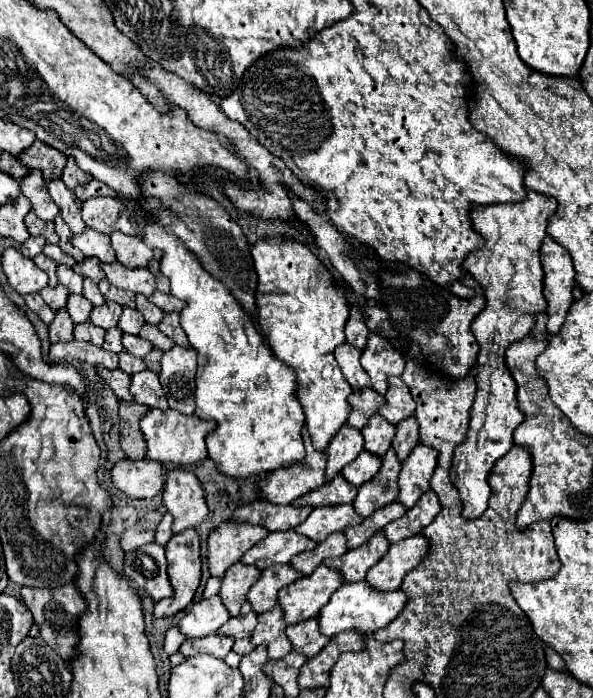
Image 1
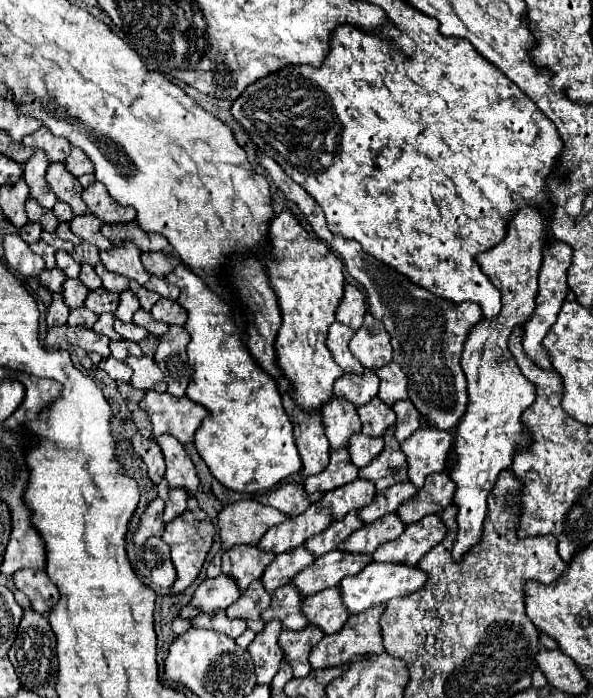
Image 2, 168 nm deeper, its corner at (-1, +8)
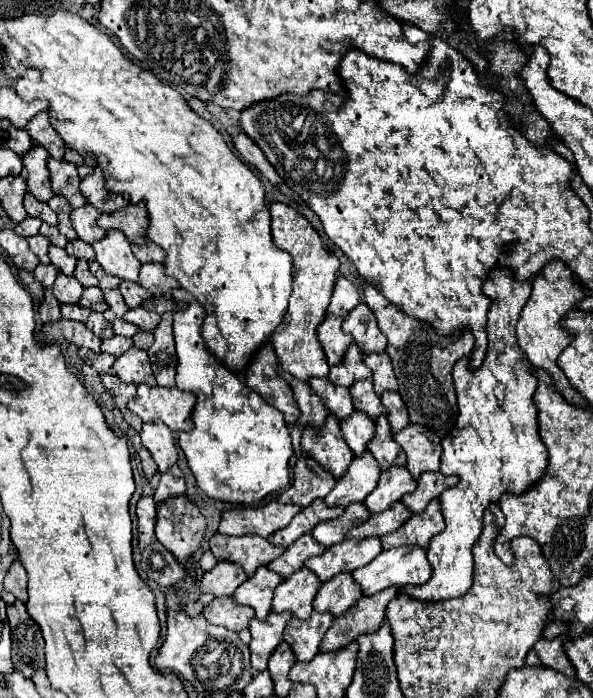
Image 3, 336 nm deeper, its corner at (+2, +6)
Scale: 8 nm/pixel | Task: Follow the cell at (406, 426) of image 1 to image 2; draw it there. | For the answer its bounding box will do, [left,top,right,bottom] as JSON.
[393,400,421,442]

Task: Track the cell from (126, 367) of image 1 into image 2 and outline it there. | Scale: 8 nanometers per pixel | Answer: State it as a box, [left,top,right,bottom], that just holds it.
[111,340,141,360]

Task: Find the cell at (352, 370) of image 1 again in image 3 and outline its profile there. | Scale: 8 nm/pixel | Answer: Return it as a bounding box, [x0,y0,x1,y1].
[318,314,352,366]

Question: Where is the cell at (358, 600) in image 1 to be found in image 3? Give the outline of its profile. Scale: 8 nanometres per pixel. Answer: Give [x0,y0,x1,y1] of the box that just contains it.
[352,548,432,596]

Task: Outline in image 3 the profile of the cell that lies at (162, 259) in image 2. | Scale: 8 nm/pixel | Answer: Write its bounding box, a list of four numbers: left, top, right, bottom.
[132,242,164,262]

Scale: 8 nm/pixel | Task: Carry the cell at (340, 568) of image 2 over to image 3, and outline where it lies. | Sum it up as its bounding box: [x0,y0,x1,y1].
[304,536,382,582]

